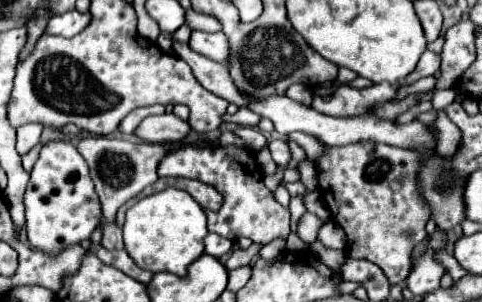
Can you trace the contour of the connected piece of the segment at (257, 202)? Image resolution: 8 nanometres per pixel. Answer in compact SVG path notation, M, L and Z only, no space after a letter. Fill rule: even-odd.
M185 146L177 152L165 156L159 164L159 176L181 176L181 178L195 178L205 182L217 190L221 190L223 204L219 212L204 209L207 216L209 232L219 234L229 240L237 240L241 236L251 238L259 244L269 244L275 238L287 238L289 234L289 210L283 208L274 195L265 188L263 174L259 166L255 166L255 158L249 156L247 150L239 150L233 146L217 146L197 150ZM241 234L241 236L237 236Z

